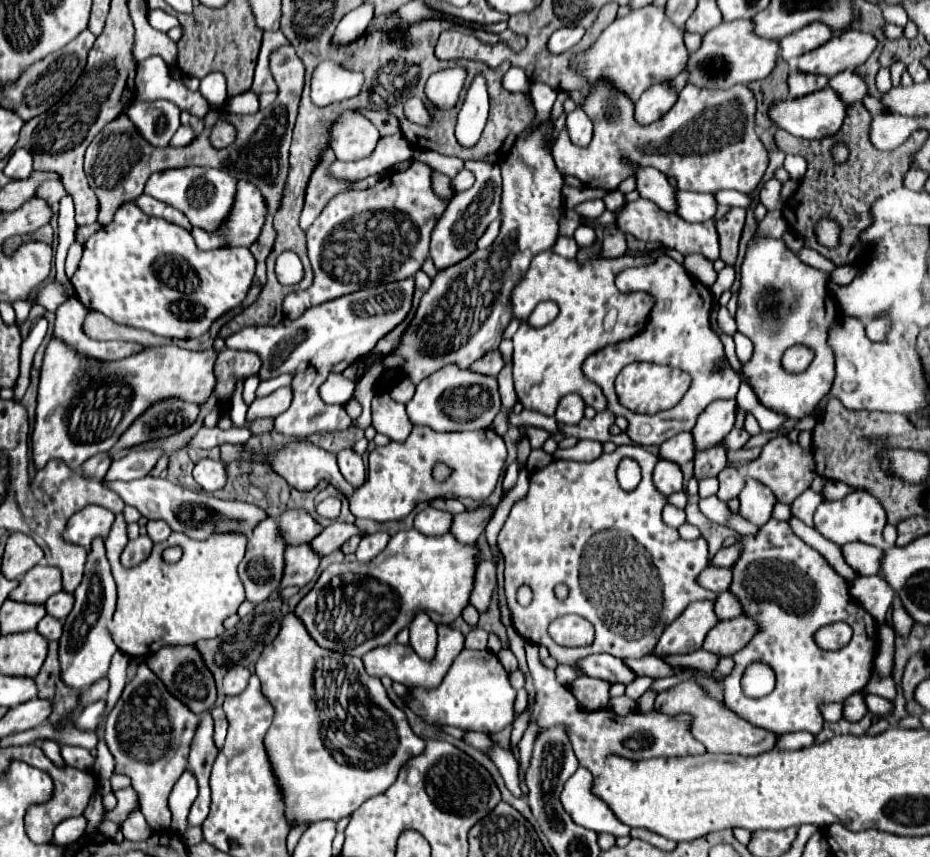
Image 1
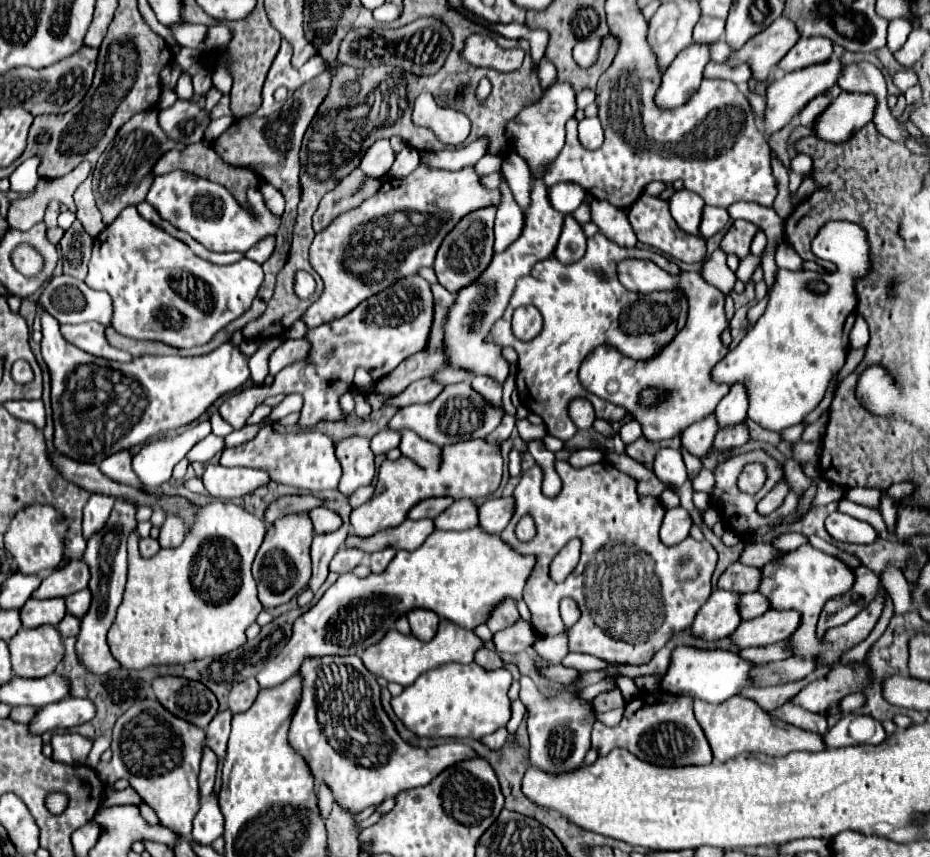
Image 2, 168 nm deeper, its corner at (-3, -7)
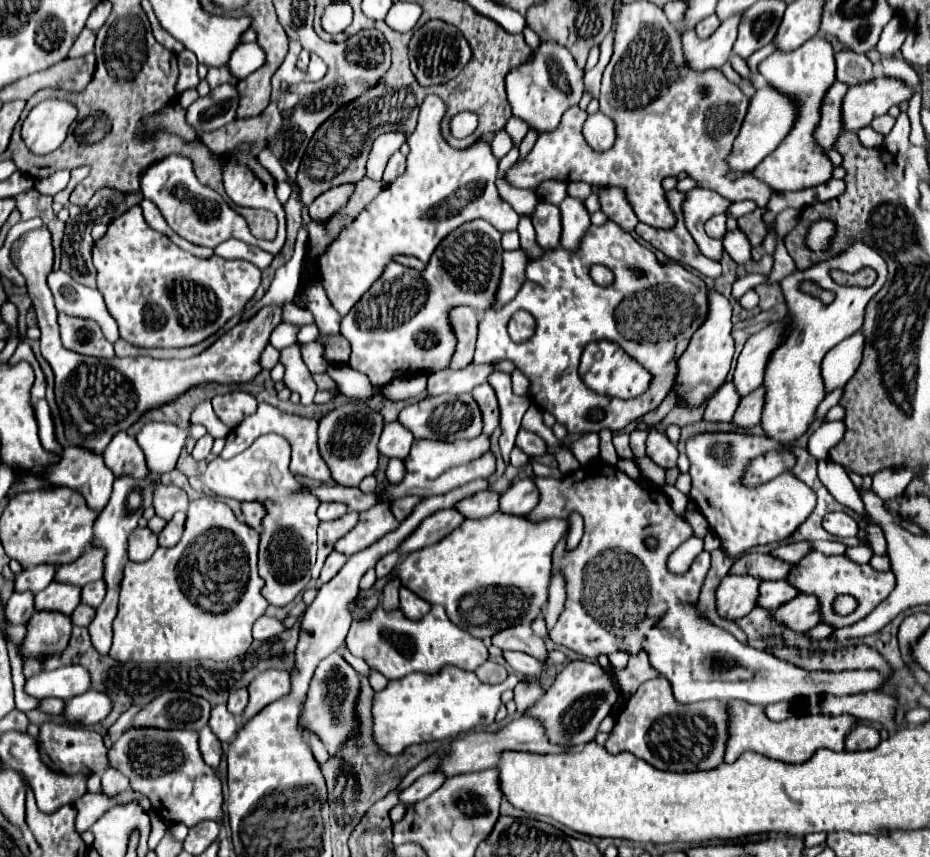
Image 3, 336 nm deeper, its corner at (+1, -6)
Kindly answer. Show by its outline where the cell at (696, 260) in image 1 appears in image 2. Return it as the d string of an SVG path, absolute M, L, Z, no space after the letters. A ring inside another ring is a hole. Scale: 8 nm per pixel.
M715 250L713 256L705 262L701 276L709 284L717 286L719 290L723 290L727 294L727 318L733 318L733 302L729 298L729 292L731 292L737 278L735 278L735 272L731 272L729 266L725 264L725 258L727 258L727 254L723 250Z

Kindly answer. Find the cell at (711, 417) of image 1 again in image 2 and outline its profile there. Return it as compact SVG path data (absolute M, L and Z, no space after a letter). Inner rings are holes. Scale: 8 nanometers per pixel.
M735 384L731 386L729 394L719 402L715 416L721 428L737 424L741 420L745 420L747 416L747 406L749 406L749 398L747 398L747 390L743 384Z

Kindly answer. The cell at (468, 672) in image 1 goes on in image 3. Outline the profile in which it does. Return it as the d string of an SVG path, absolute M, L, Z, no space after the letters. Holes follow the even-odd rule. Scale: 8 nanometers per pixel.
M445 665L433 675L411 673L399 681L389 681L373 699L375 741L387 753L397 755L413 743L441 741L471 731L473 727L487 727L501 707L503 691L513 689L517 683L517 675L509 675L503 683L489 685L479 681L473 671L463 671L455 665Z

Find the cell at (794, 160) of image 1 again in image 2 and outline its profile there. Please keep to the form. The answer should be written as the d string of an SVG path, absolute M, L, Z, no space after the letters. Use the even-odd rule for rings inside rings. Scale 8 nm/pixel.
M797 154L797 156L793 158L791 166L793 166L793 172L807 174L807 172L811 170L811 166L813 166L813 160L811 160L807 154Z

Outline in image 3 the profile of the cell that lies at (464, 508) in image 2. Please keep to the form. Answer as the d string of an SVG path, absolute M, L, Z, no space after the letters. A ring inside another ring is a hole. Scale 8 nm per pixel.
M479 491L471 497L465 497L461 499L455 509L465 517L465 519L483 519L483 517L489 517L497 511L497 493L495 491Z

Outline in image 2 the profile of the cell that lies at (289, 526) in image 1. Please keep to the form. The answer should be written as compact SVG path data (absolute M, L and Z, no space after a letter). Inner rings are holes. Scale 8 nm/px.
M313 508L311 512L311 520L313 520L313 526L315 526L315 532L323 534L323 532L333 532L337 530L337 526L343 524L341 516L331 510L331 508Z

